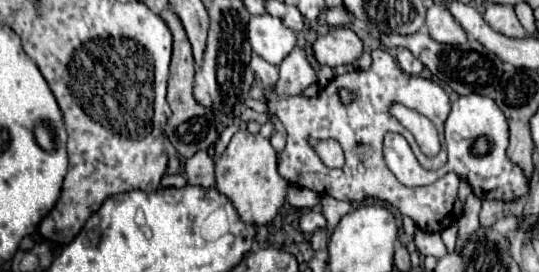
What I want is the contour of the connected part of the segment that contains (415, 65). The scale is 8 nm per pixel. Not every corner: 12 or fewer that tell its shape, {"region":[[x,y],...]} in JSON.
{"region":[[399,47],[395,51],[401,71],[419,75],[423,63],[411,51]]}

